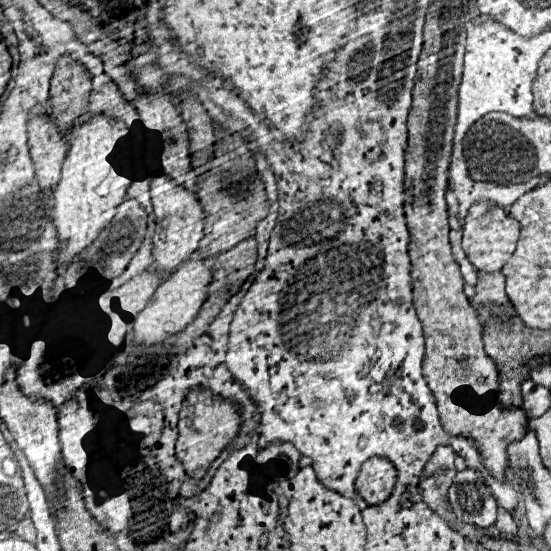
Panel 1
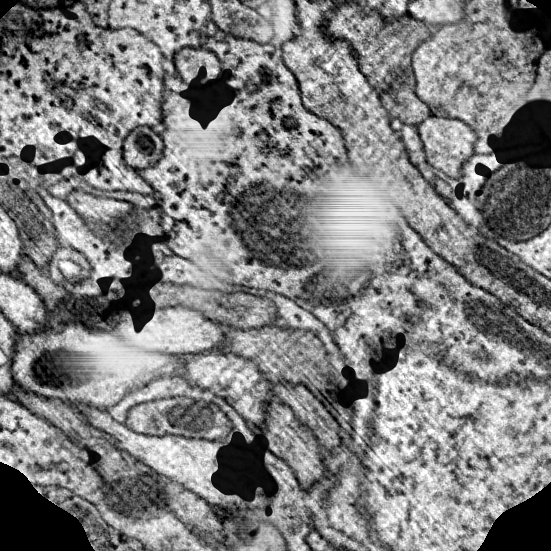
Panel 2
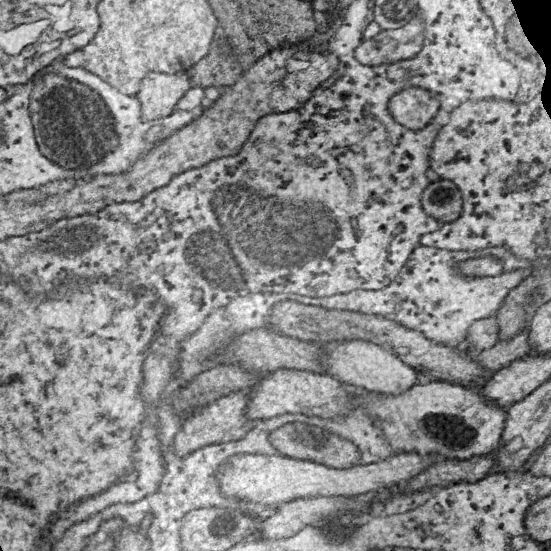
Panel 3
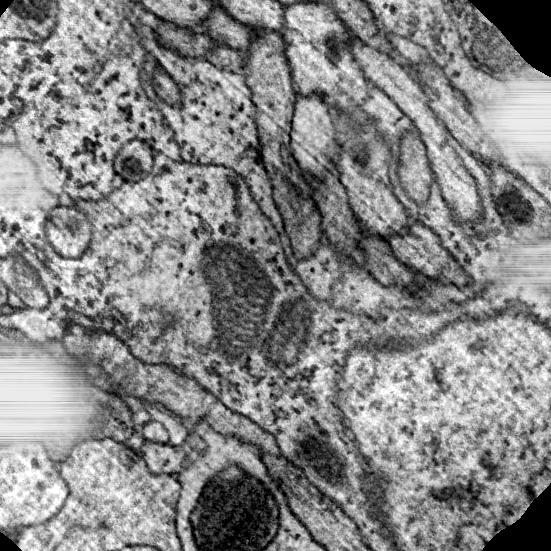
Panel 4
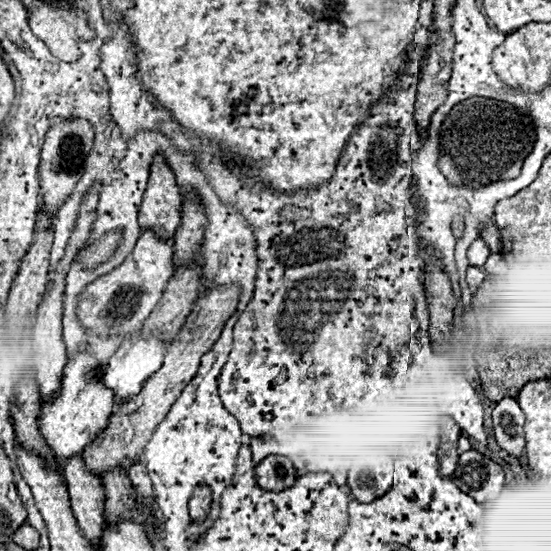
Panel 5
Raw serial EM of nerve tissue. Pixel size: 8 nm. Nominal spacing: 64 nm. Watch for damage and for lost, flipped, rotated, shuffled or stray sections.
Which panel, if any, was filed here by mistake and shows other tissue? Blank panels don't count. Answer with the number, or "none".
none

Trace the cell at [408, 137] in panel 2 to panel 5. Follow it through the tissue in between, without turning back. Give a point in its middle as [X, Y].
[478, 254]

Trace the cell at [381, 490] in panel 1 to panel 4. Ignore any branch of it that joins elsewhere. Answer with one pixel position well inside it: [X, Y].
[69, 233]

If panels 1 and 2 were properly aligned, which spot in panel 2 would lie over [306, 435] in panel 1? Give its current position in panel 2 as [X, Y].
[179, 144]

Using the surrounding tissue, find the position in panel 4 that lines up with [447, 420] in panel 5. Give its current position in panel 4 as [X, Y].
[44, 306]

